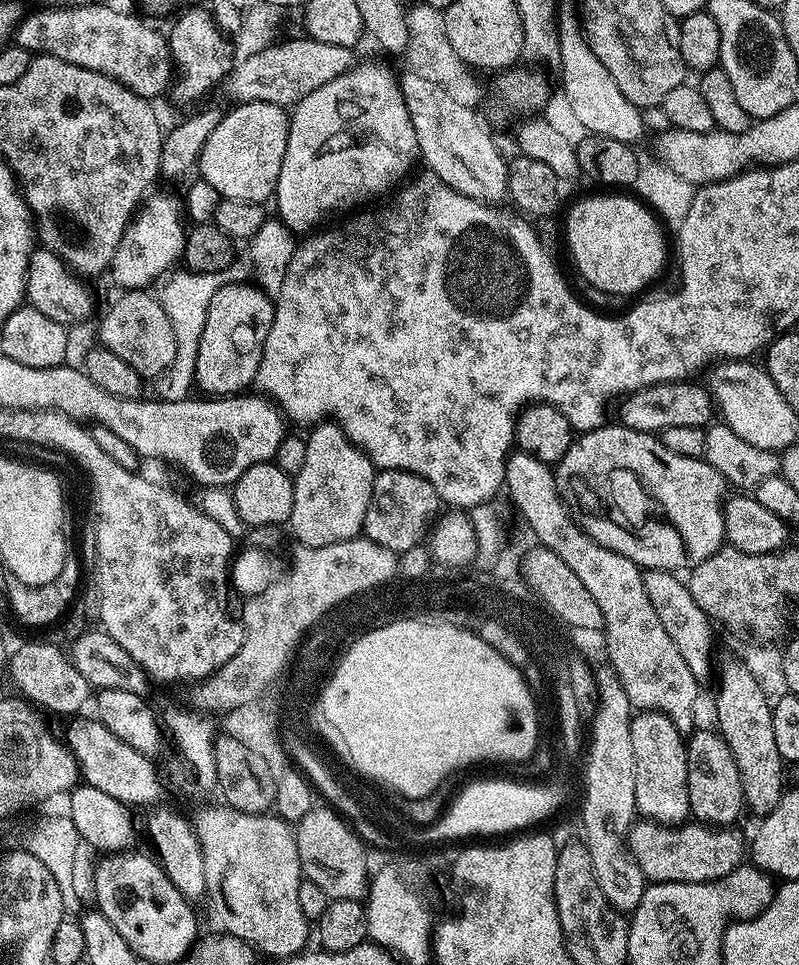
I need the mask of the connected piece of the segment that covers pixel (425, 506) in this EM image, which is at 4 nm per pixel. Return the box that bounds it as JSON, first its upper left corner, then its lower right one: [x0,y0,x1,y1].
[363,468,441,554]

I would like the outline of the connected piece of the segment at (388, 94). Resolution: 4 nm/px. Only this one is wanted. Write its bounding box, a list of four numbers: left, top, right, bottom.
[274,63,419,233]

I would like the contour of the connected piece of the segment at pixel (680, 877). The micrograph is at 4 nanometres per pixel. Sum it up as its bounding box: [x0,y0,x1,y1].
[628,818,746,884]

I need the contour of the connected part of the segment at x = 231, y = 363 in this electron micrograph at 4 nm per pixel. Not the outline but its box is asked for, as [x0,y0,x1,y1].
[195,283,276,397]

